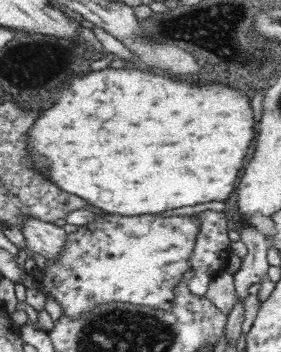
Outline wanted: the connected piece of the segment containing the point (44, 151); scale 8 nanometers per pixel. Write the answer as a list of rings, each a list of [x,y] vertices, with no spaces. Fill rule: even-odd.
[[[108,67],[100,71],[89,71],[87,75],[75,77],[63,91],[61,97],[55,101],[49,111],[43,113],[43,117],[37,119],[29,133],[29,151],[31,157],[37,161],[37,167],[47,173],[61,189],[83,197],[91,205],[107,211],[107,213],[119,213],[119,215],[145,215],[145,213],[161,213],[171,211],[179,207],[191,207],[199,203],[226,202],[234,191],[235,179],[239,175],[239,169],[246,165],[245,153],[249,149],[255,123],[253,123],[253,111],[249,105],[247,95],[229,89],[227,85],[199,85],[189,81],[177,81],[165,75],[155,75],[149,71],[141,71],[139,67]]]

